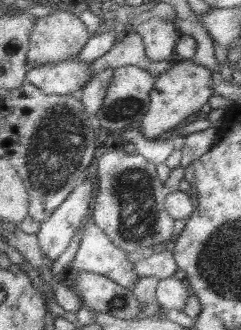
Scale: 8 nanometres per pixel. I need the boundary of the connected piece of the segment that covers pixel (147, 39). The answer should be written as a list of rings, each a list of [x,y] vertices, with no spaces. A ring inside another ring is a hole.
[[[151,17],[130,30],[141,35],[145,53],[152,61],[175,60],[175,45],[180,32],[174,23],[159,17]]]

